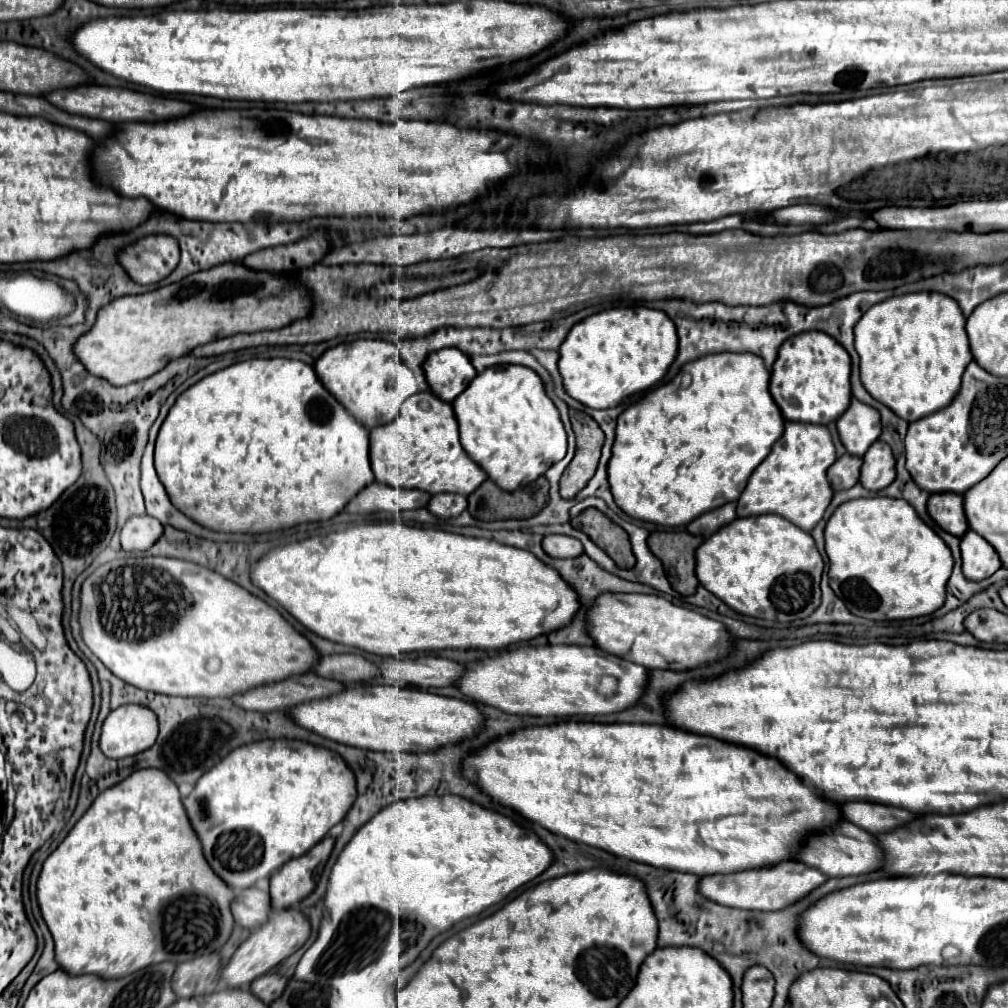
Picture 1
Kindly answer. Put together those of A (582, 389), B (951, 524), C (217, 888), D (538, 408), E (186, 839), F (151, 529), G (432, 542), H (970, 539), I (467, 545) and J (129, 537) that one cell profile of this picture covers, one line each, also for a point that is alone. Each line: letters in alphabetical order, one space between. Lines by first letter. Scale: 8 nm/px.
A
B
C E
D
F J
G I
H

